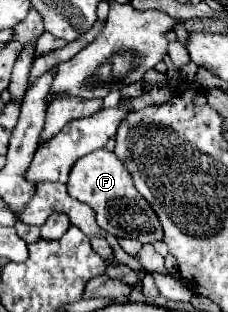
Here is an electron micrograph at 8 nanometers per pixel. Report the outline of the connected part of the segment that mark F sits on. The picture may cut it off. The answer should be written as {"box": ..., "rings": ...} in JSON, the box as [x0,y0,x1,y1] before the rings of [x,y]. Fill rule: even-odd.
{"box":[69,149,163,243],"rings":[[[97,149],[85,157],[81,157],[75,167],[71,169],[69,181],[69,195],[91,205],[97,213],[97,223],[113,237],[129,237],[137,239],[141,243],[155,243],[163,239],[163,229],[161,223],[157,221],[157,215],[153,215],[153,207],[137,193],[133,179],[121,159],[107,151],[107,149]]]}

